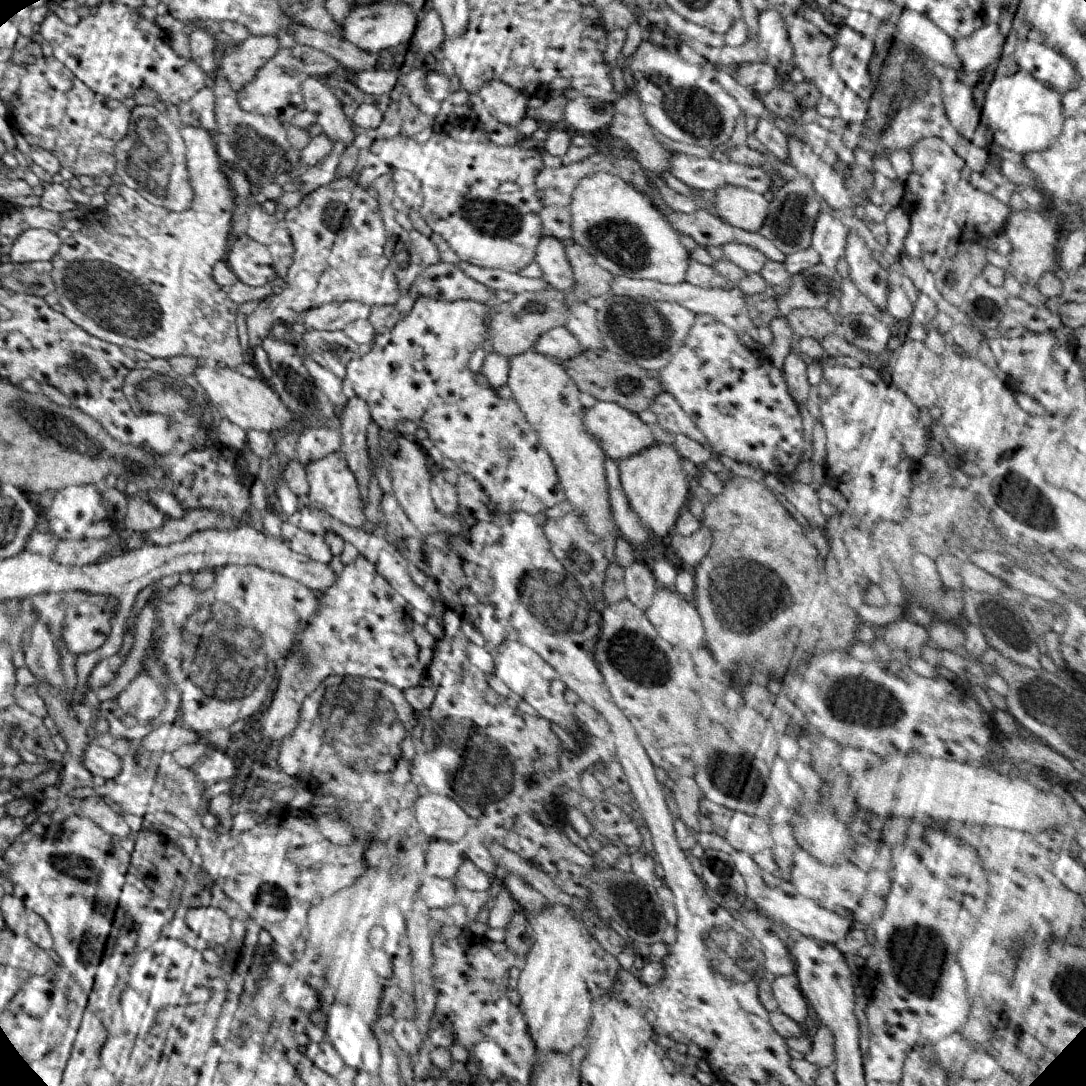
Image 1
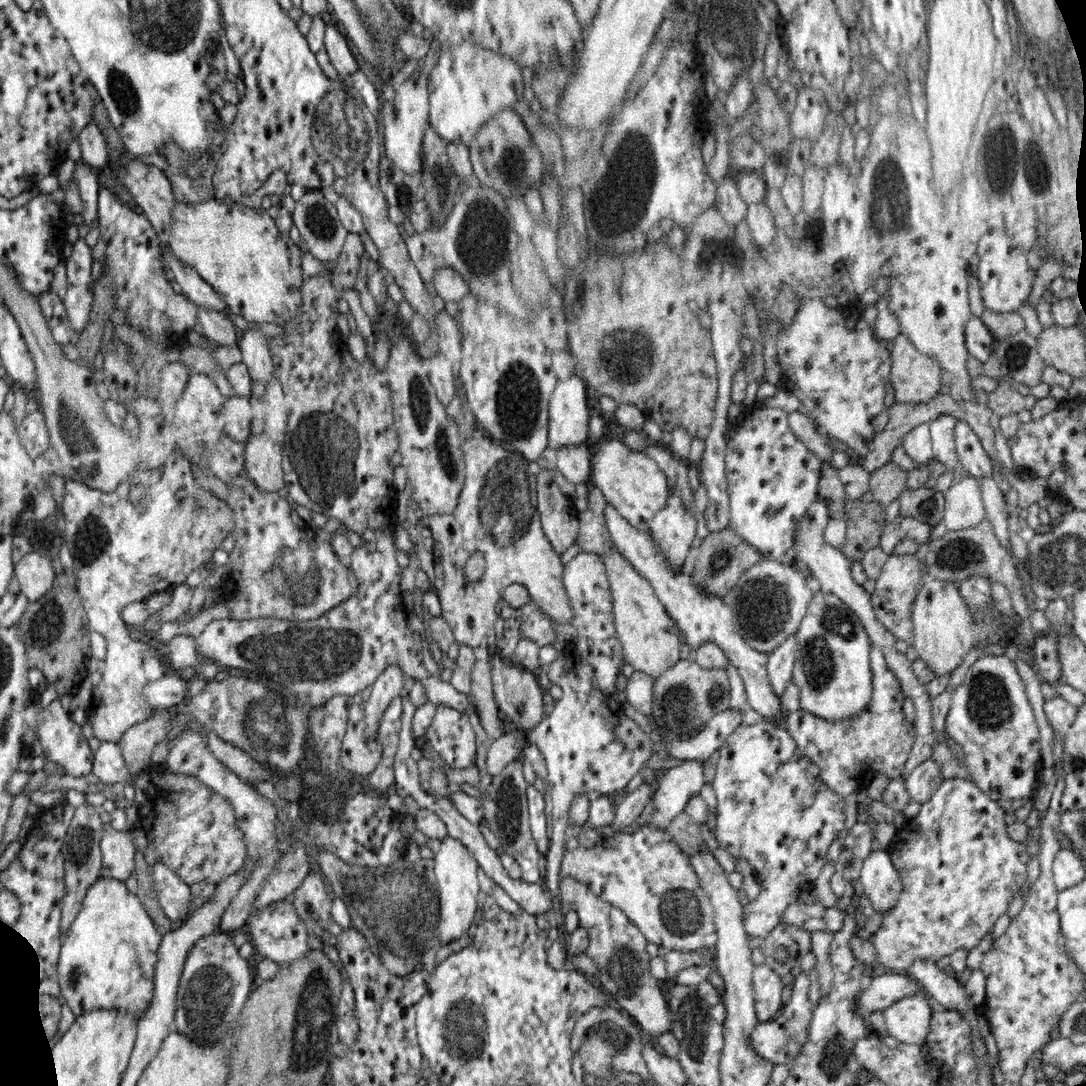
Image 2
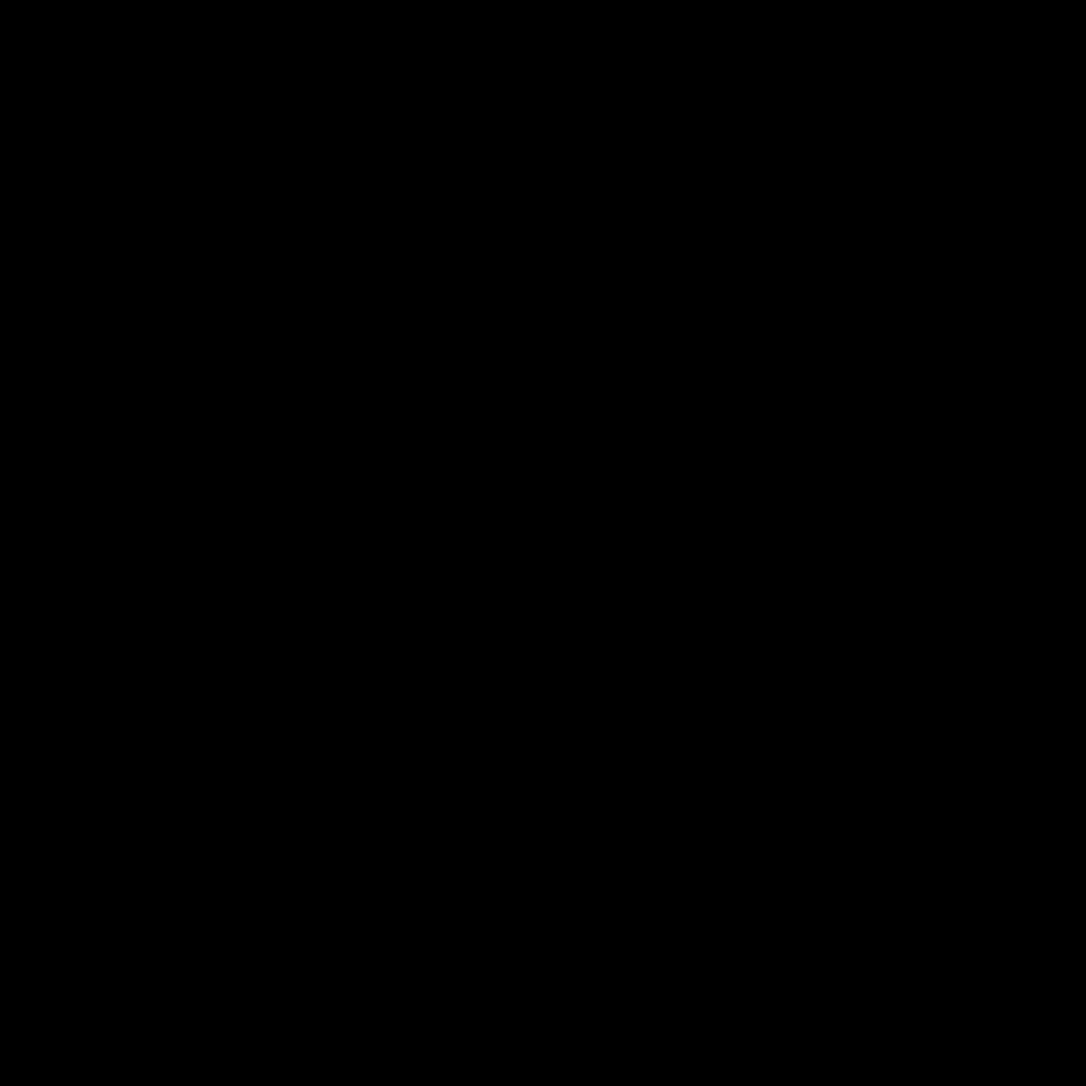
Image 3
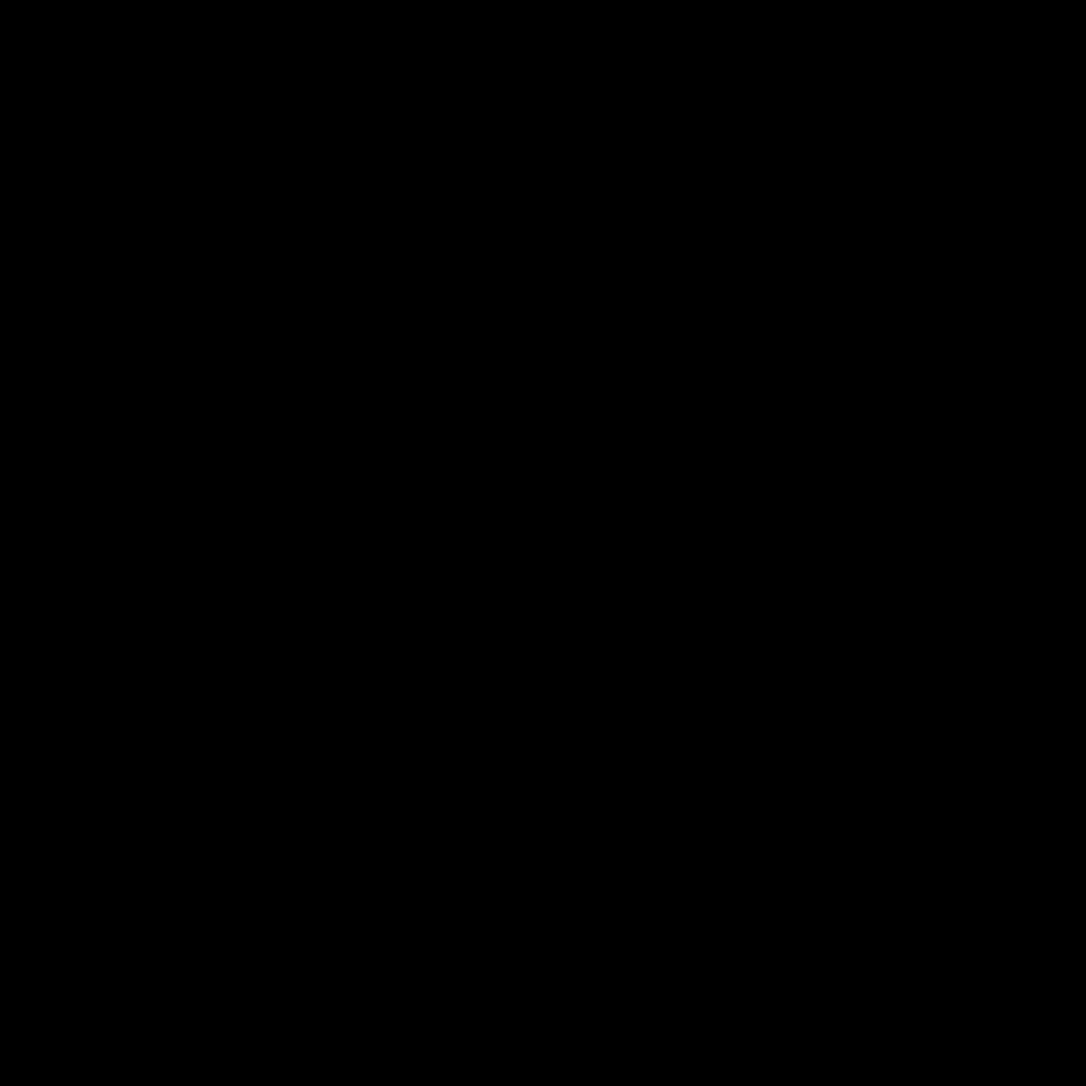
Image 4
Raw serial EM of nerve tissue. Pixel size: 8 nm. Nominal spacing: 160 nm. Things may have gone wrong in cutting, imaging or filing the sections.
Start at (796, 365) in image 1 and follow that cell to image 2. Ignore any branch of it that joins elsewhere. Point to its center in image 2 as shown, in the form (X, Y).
(803, 429)

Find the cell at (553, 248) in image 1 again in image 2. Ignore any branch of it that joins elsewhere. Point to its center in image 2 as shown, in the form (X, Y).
(702, 620)

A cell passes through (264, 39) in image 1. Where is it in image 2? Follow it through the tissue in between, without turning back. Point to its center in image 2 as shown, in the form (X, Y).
(742, 1075)

